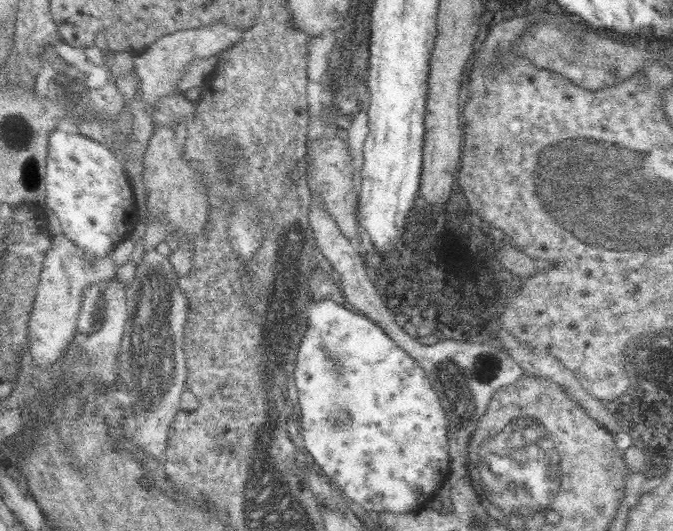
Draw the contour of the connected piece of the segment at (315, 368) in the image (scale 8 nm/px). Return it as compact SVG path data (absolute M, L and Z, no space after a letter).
M312 299L304 318L307 318L307 327L292 379L297 390L294 399L299 401L302 414L301 436L305 448L314 457L315 467L324 470L344 496L368 512L387 510L404 514L426 506L448 478L450 458L448 420L424 369L378 323L345 305Z

